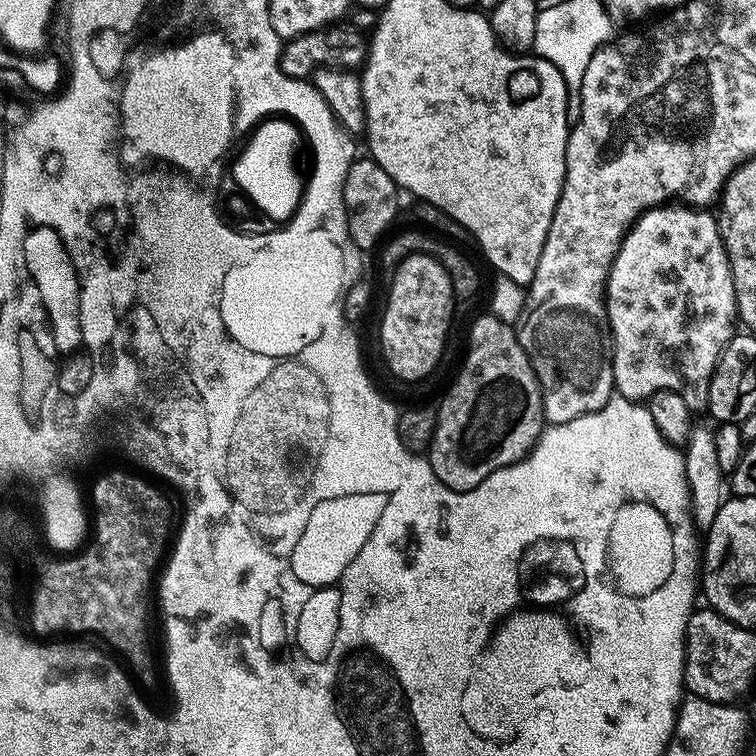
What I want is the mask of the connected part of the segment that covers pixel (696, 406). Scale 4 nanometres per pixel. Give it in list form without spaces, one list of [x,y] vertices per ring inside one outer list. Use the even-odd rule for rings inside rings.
[[[661,206],[649,208],[643,216],[637,218],[624,241],[620,243],[620,249],[616,255],[616,261],[612,263],[612,269],[608,271],[608,282],[606,285],[606,303],[608,305],[608,327],[610,329],[610,343],[612,345],[612,382],[615,391],[627,400],[637,402],[647,401],[648,397],[655,392],[670,390],[682,394],[686,406],[693,413],[700,414],[708,407],[708,391],[710,390],[710,378],[716,369],[716,363],[720,361],[722,350],[732,341],[734,333],[738,328],[738,317],[736,315],[736,295],[734,294],[734,282],[728,255],[724,249],[724,243],[720,237],[720,225],[717,217],[712,216],[700,206]]]

